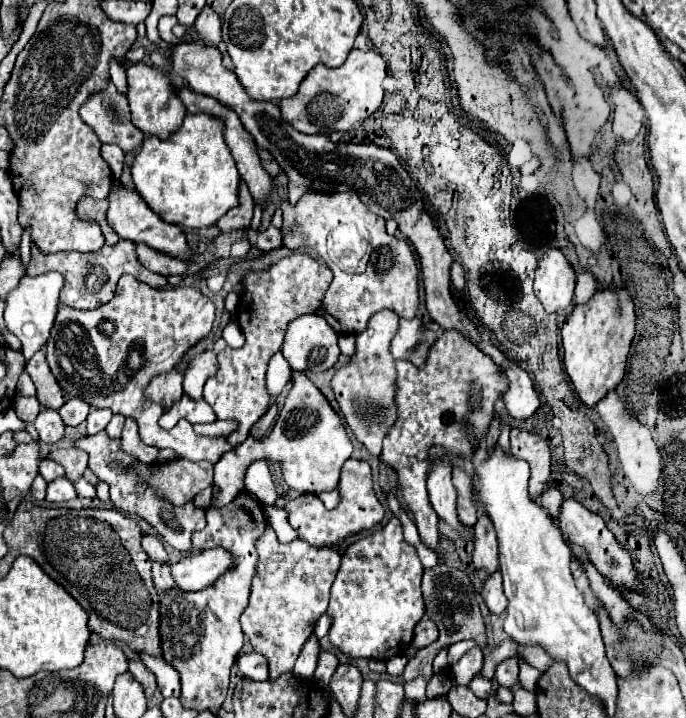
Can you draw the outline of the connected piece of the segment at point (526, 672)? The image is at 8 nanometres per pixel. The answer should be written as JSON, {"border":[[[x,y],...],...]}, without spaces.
{"border":[[[520,660],[520,684],[522,684],[522,688],[534,692],[538,678],[540,678],[540,672],[536,672],[532,666],[522,664],[522,660]]]}

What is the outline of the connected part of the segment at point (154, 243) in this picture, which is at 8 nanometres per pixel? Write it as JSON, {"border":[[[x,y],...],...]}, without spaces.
{"border":[[[118,180],[112,182],[112,190],[108,194],[108,210],[106,210],[106,222],[108,226],[112,226],[120,238],[124,240],[132,240],[132,242],[144,242],[150,248],[156,248],[158,252],[164,252],[168,256],[186,260],[190,258],[190,248],[186,246],[186,236],[182,232],[180,226],[176,224],[168,224],[164,220],[160,220],[144,202],[144,198],[128,188],[124,188]]]}

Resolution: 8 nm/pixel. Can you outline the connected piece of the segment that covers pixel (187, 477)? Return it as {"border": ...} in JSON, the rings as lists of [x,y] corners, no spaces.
{"border":[[[186,458],[172,460],[168,464],[134,464],[134,470],[140,472],[140,476],[144,476],[158,494],[176,506],[186,504],[212,484],[212,468],[212,462],[192,462]]]}

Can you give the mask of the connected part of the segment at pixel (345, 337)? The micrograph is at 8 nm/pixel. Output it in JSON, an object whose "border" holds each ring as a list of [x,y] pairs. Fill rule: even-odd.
{"border":[[[340,334],[338,336],[338,346],[344,356],[352,356],[354,352],[354,334]]]}

